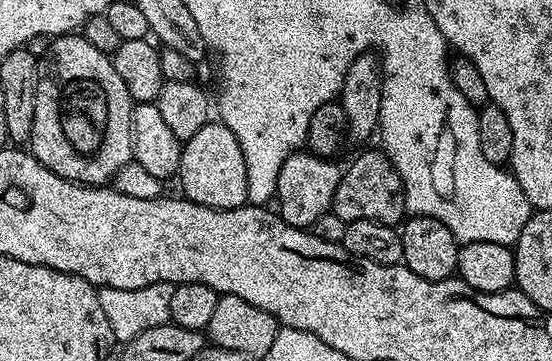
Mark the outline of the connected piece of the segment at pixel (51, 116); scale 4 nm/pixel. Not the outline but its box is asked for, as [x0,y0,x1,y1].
[29,31,133,187]

